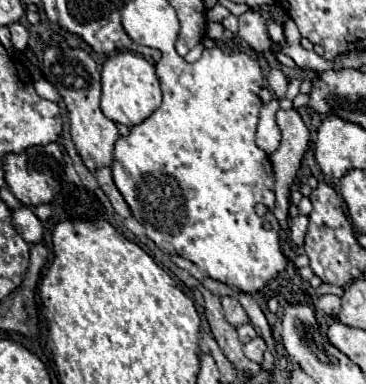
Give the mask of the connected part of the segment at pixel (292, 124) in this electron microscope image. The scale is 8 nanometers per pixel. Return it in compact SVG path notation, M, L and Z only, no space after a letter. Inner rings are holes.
M296 109L290 111L278 111L276 113L276 121L278 127L282 131L282 143L280 147L270 155L272 167L274 167L274 175L276 175L276 207L272 209L274 217L280 223L280 239L286 241L286 227L288 227L288 187L294 181L298 169L300 169L300 161L302 155L308 147L308 139L310 133L306 129L306 125L302 123L300 115Z

